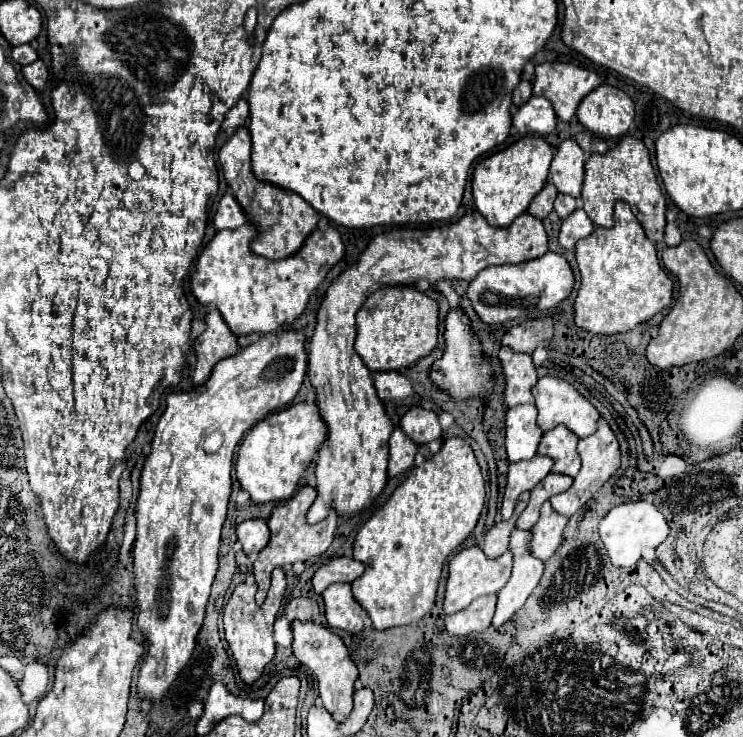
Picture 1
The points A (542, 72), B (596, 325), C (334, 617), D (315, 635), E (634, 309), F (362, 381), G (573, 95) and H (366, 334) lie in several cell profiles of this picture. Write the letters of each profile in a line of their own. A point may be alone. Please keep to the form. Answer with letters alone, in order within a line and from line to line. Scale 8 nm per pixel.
A G
B E
C
D
F
H

